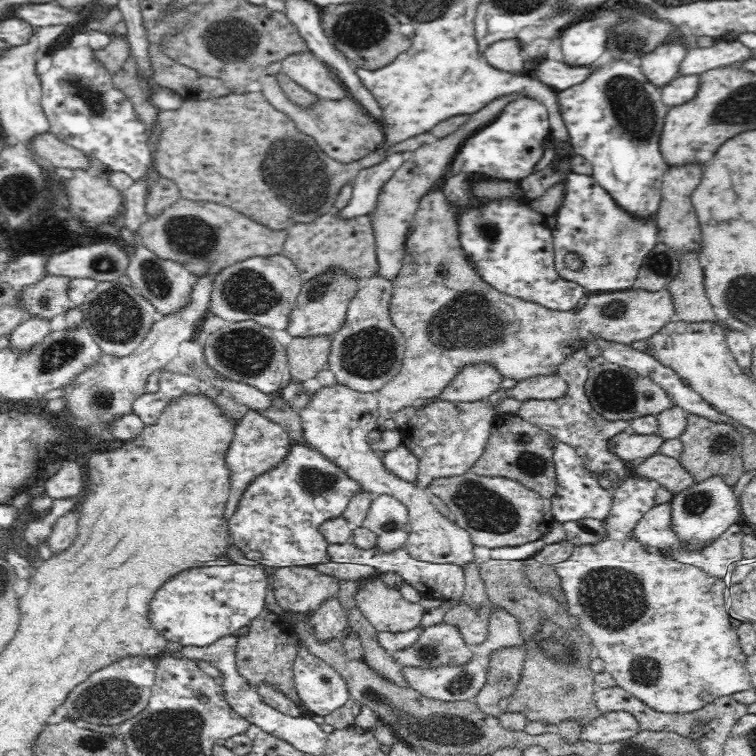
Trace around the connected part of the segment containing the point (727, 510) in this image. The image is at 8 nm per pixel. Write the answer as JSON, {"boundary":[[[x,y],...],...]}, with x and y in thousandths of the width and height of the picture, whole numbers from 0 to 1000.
{"boundary":[[[950,628],[921,638],[913,646],[894,652],[886,664],[889,702],[897,712],[897,729],[919,730],[946,717],[966,694],[980,693],[979,665],[968,643]]]}

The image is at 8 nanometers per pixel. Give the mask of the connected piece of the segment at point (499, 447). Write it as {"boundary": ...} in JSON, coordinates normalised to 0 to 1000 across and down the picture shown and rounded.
{"boundary":[[[684,548],[657,549],[643,597],[623,616],[623,623],[632,630],[672,631],[696,642],[716,657],[729,661],[737,647],[737,624],[731,610],[734,585],[735,579],[726,571],[701,561]]]}

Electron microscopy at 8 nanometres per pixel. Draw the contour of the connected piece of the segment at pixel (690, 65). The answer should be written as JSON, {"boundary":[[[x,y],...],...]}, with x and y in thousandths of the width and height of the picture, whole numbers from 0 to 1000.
{"boundary":[[[951,54],[939,63],[914,62],[899,83],[898,98],[930,98],[937,93],[988,81],[995,75],[995,65],[974,54]]]}

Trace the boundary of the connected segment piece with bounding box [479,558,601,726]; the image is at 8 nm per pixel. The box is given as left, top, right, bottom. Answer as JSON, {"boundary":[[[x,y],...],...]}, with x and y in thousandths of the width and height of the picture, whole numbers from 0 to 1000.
{"boundary":[[[648,738],[634,746],[634,758],[646,795],[683,815],[694,844],[689,853],[696,861],[693,889],[683,918],[673,926],[672,943],[693,943],[701,952],[722,952],[725,958],[765,952],[772,960],[791,951],[795,943],[784,923],[788,892],[780,881],[787,865],[730,786],[701,775],[689,741]]]}

